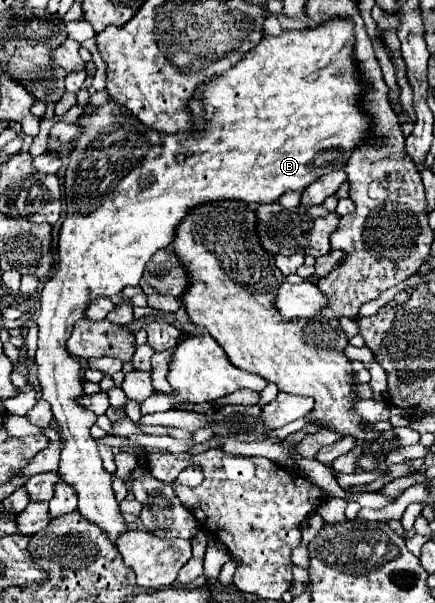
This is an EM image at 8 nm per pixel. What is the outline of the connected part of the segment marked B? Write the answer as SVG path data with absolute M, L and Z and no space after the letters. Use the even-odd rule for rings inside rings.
M330 19L324 25L316 27L316 29L304 29L304 31L286 31L280 33L276 37L266 35L262 37L262 41L250 49L244 59L240 59L232 69L224 71L222 75L212 77L210 81L206 81L200 89L196 89L192 101L188 103L188 109L192 111L194 117L194 127L198 127L198 135L166 135L166 133L158 133L152 129L146 129L146 125L142 125L142 121L136 121L136 117L126 115L118 103L114 103L114 99L110 99L106 105L102 107L94 107L88 115L80 117L76 121L76 125L80 127L78 137L72 141L72 151L70 151L70 163L66 169L66 205L68 205L68 213L66 219L62 223L62 231L60 231L60 241L58 241L58 255L60 255L60 263L56 273L44 283L42 291L40 291L40 317L36 319L38 325L38 351L36 351L36 365L38 365L38 379L40 379L40 387L42 387L42 399L48 401L52 405L52 413L54 413L54 421L60 427L60 433L64 435L64 449L60 455L60 477L72 485L78 493L78 511L82 517L86 517L88 521L96 523L100 529L104 529L110 537L110 541L116 541L118 535L126 529L126 521L118 509L114 491L112 491L112 475L108 475L108 471L102 467L102 459L98 455L96 449L96 441L90 437L90 427L96 423L96 415L92 411L86 411L82 407L78 407L76 397L84 395L82 391L82 379L80 379L80 363L68 353L66 349L66 341L72 335L72 327L74 323L84 315L84 309L88 307L90 301L94 301L96 297L112 297L118 295L126 285L138 285L144 265L150 261L150 257L168 247L174 241L174 233L176 233L176 225L180 225L180 219L184 219L196 205L204 205L204 203L216 203L216 201L244 201L244 203L274 203L278 201L278 197L284 191L302 191L306 185L310 185L314 179L336 171L336 169L344 169L348 157L352 155L352 151L356 149L356 145L364 143L370 137L370 119L366 113L362 113L360 105L358 105L358 97L364 93L362 85L360 85L360 77L358 77L358 69L354 65L352 59L352 47L354 47L354 23L350 19ZM194 101L200 101L200 111L194 111Z

